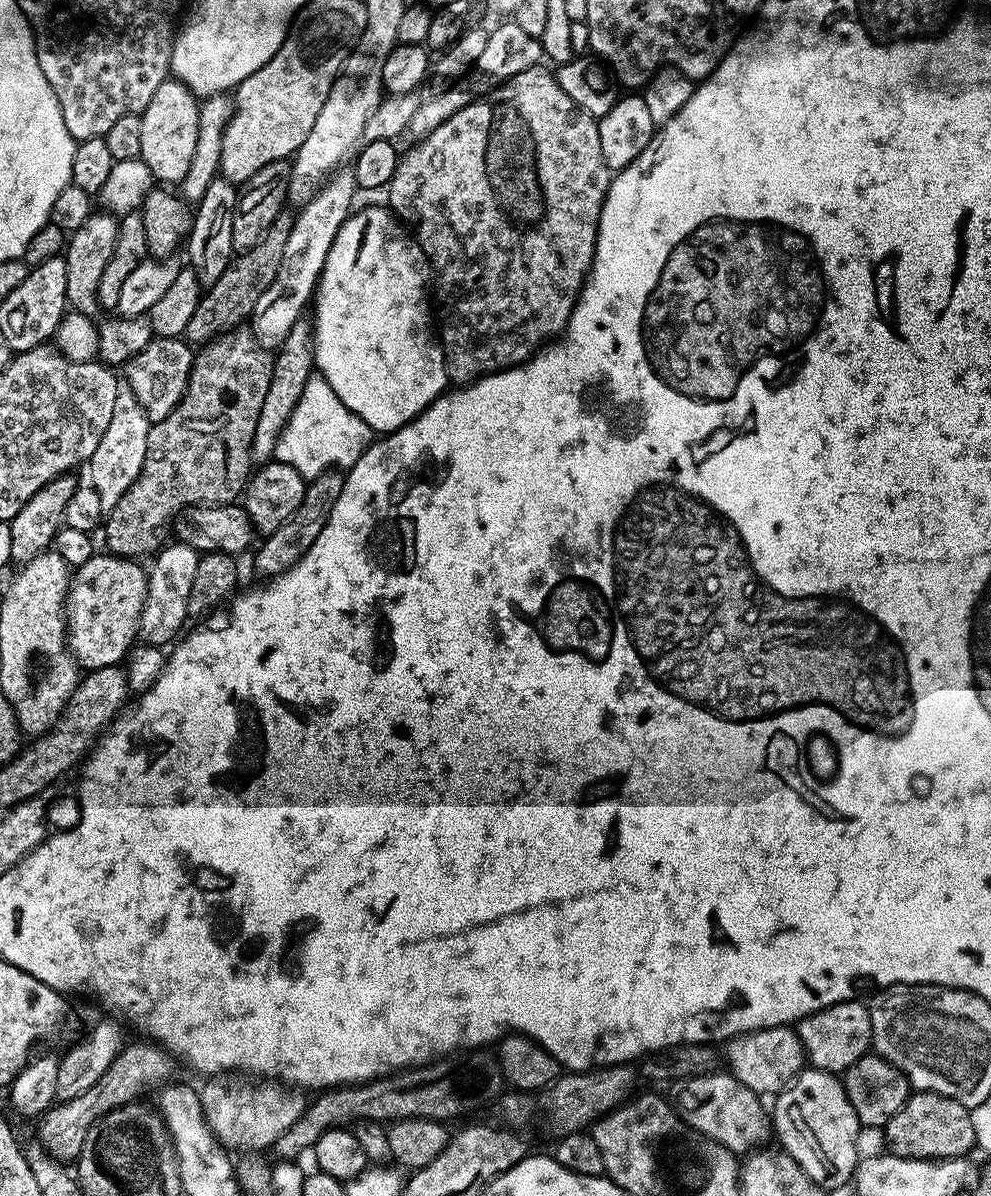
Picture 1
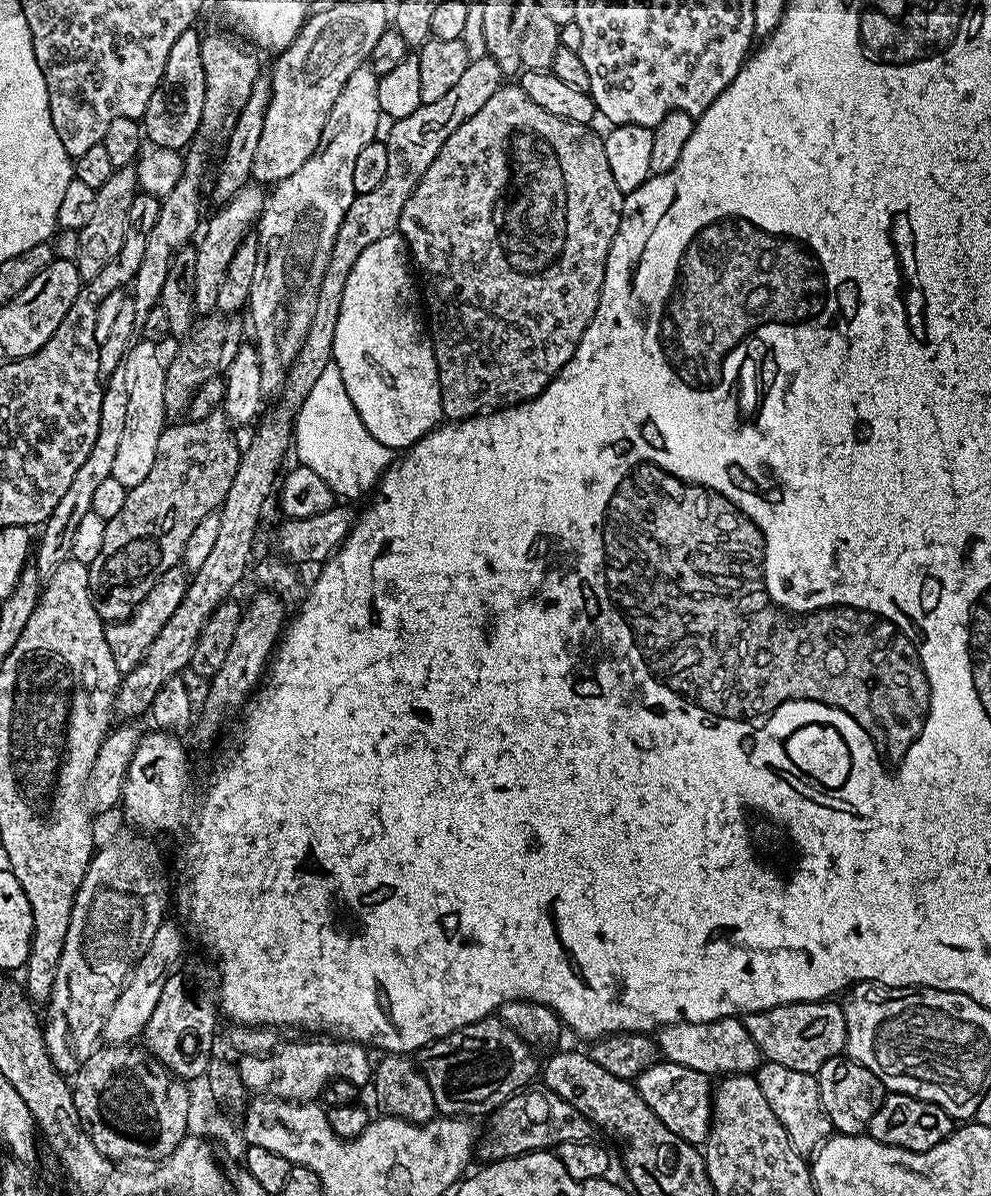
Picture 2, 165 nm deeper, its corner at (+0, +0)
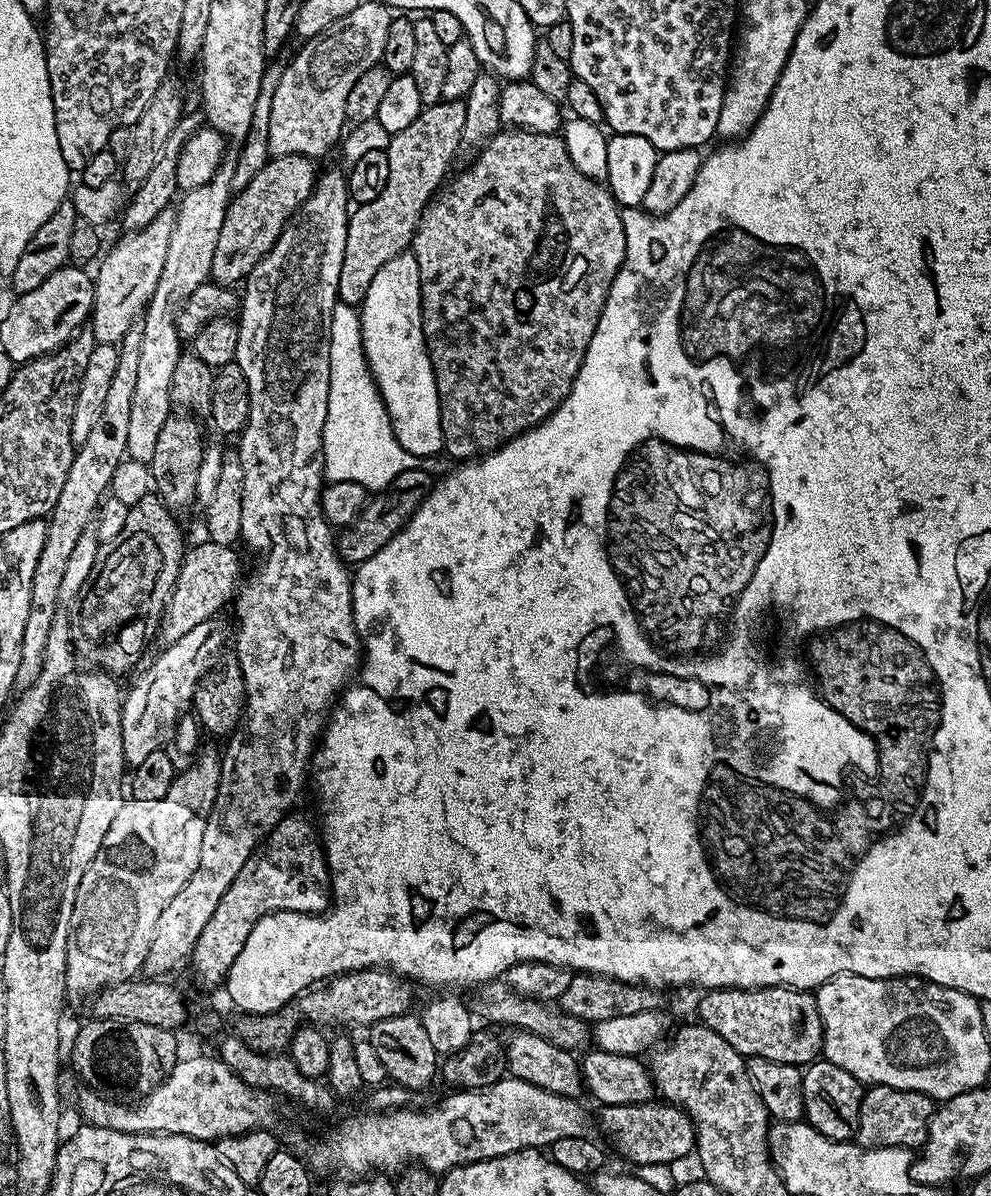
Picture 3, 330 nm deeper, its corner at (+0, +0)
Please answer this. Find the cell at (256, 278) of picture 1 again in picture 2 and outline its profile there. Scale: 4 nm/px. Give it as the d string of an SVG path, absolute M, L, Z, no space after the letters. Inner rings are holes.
M236 314L205 315L192 331L179 341L180 349L173 354L172 361L170 359L167 361L164 369L166 374L165 417L183 417L187 413L194 394L202 386L202 382L210 382L210 378L224 376L227 373L230 362L234 362L241 344L246 340L244 328L240 325L240 318Z

